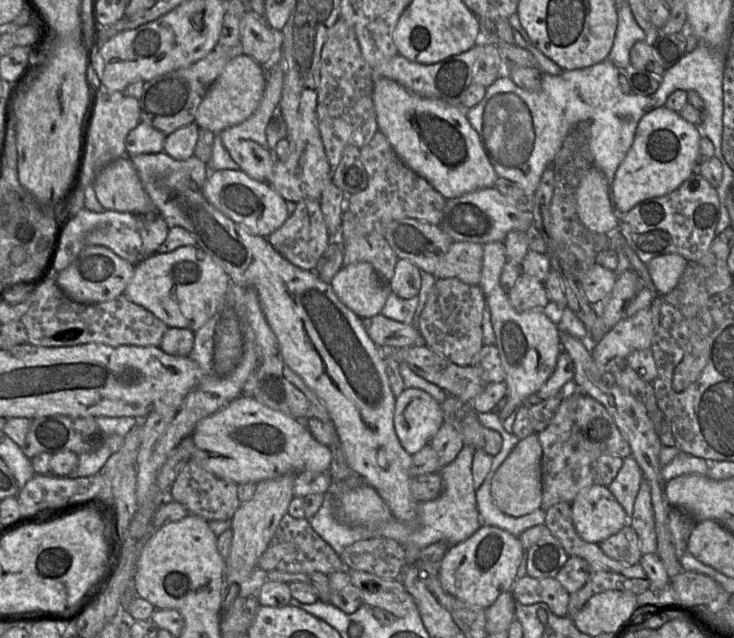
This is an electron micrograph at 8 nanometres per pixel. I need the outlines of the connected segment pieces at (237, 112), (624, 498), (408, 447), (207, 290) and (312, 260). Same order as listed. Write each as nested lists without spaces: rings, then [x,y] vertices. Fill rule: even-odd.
[[[244,53],[231,59],[202,99],[195,123],[199,129],[219,135],[223,130],[244,122],[255,112],[265,87],[266,75],[263,66]]]
[[[629,456],[624,459],[616,478],[607,487],[623,507],[629,522],[633,516],[635,500],[643,479],[639,465],[633,457]]]
[[[405,388],[396,398],[394,429],[404,450],[415,455],[438,433],[443,424],[441,404],[417,388]]]
[[[183,246],[168,253],[154,253],[135,265],[124,295],[150,311],[170,328],[196,332],[217,311],[231,279],[223,268],[198,246]]]
[[[303,199],[297,202],[294,212],[289,215],[280,228],[267,236],[266,239],[290,263],[309,271],[314,271],[332,242],[332,236],[324,221],[320,201],[315,199]]]

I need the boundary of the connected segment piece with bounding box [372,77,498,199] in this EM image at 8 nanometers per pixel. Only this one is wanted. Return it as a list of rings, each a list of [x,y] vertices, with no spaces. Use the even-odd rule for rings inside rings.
[[[387,77],[374,79],[372,97],[378,130],[385,135],[401,160],[424,177],[446,199],[494,187],[498,175],[484,151],[477,131],[471,126],[462,107],[420,96]]]

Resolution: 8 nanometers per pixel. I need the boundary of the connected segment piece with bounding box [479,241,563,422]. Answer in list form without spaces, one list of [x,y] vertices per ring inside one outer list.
[[[504,242],[483,245],[483,265],[479,286],[491,312],[491,322],[496,338],[507,387],[506,405],[497,413],[501,422],[510,416],[531,395],[536,394],[555,371],[562,350],[560,330],[543,310],[518,312],[511,304],[508,293],[500,285],[500,276],[508,260]]]

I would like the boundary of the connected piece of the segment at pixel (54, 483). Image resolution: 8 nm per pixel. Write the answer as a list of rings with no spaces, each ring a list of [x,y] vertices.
[[[34,474],[16,496],[21,512],[19,518],[48,516],[69,506],[91,501],[104,487],[105,481],[99,474],[87,477]]]

